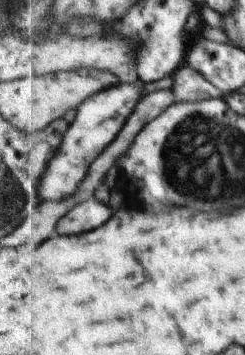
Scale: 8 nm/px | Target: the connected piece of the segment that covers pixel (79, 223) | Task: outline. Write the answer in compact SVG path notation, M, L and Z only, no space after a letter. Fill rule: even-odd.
M91 198L77 208L73 208L59 221L61 234L83 234L89 230L97 230L113 218L113 208L97 198Z

